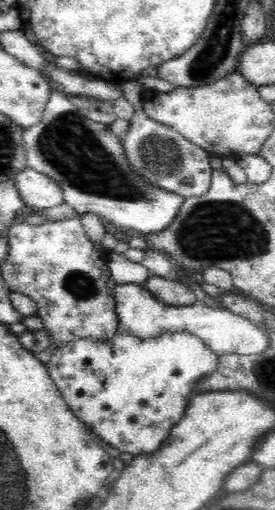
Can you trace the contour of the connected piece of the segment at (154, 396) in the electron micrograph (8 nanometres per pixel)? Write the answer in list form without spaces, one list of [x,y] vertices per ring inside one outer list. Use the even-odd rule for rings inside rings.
[[[176,332],[163,333],[158,337],[138,338],[134,336],[134,334],[116,333],[114,337],[106,341],[77,339],[62,347],[52,349],[51,360],[47,363],[47,370],[49,371],[49,376],[57,385],[62,397],[65,399],[65,402],[74,413],[74,416],[85,425],[85,428],[92,436],[94,435],[94,438],[99,437],[99,439],[109,443],[114,449],[136,456],[140,455],[140,453],[145,453],[145,455],[154,453],[158,447],[161,447],[162,443],[166,441],[170,429],[172,429],[176,423],[180,423],[180,419],[185,416],[189,399],[195,394],[194,387],[196,387],[204,377],[210,377],[210,375],[218,369],[218,359],[219,355],[212,351],[212,349],[206,345],[206,342],[202,341],[202,338],[198,338],[198,336],[194,334]]]

